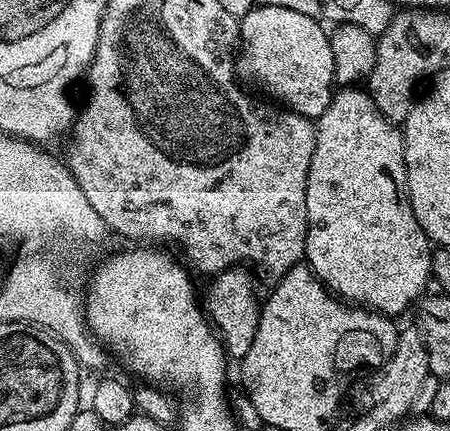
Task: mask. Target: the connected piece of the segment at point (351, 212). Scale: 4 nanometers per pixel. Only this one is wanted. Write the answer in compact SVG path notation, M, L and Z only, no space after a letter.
M347 85L336 90L329 109L319 115L305 205L308 221L305 263L332 295L388 317L401 314L410 303L418 304L428 290L427 282L430 284L433 279L433 244L417 221L407 196L403 132L380 113L362 86Z

